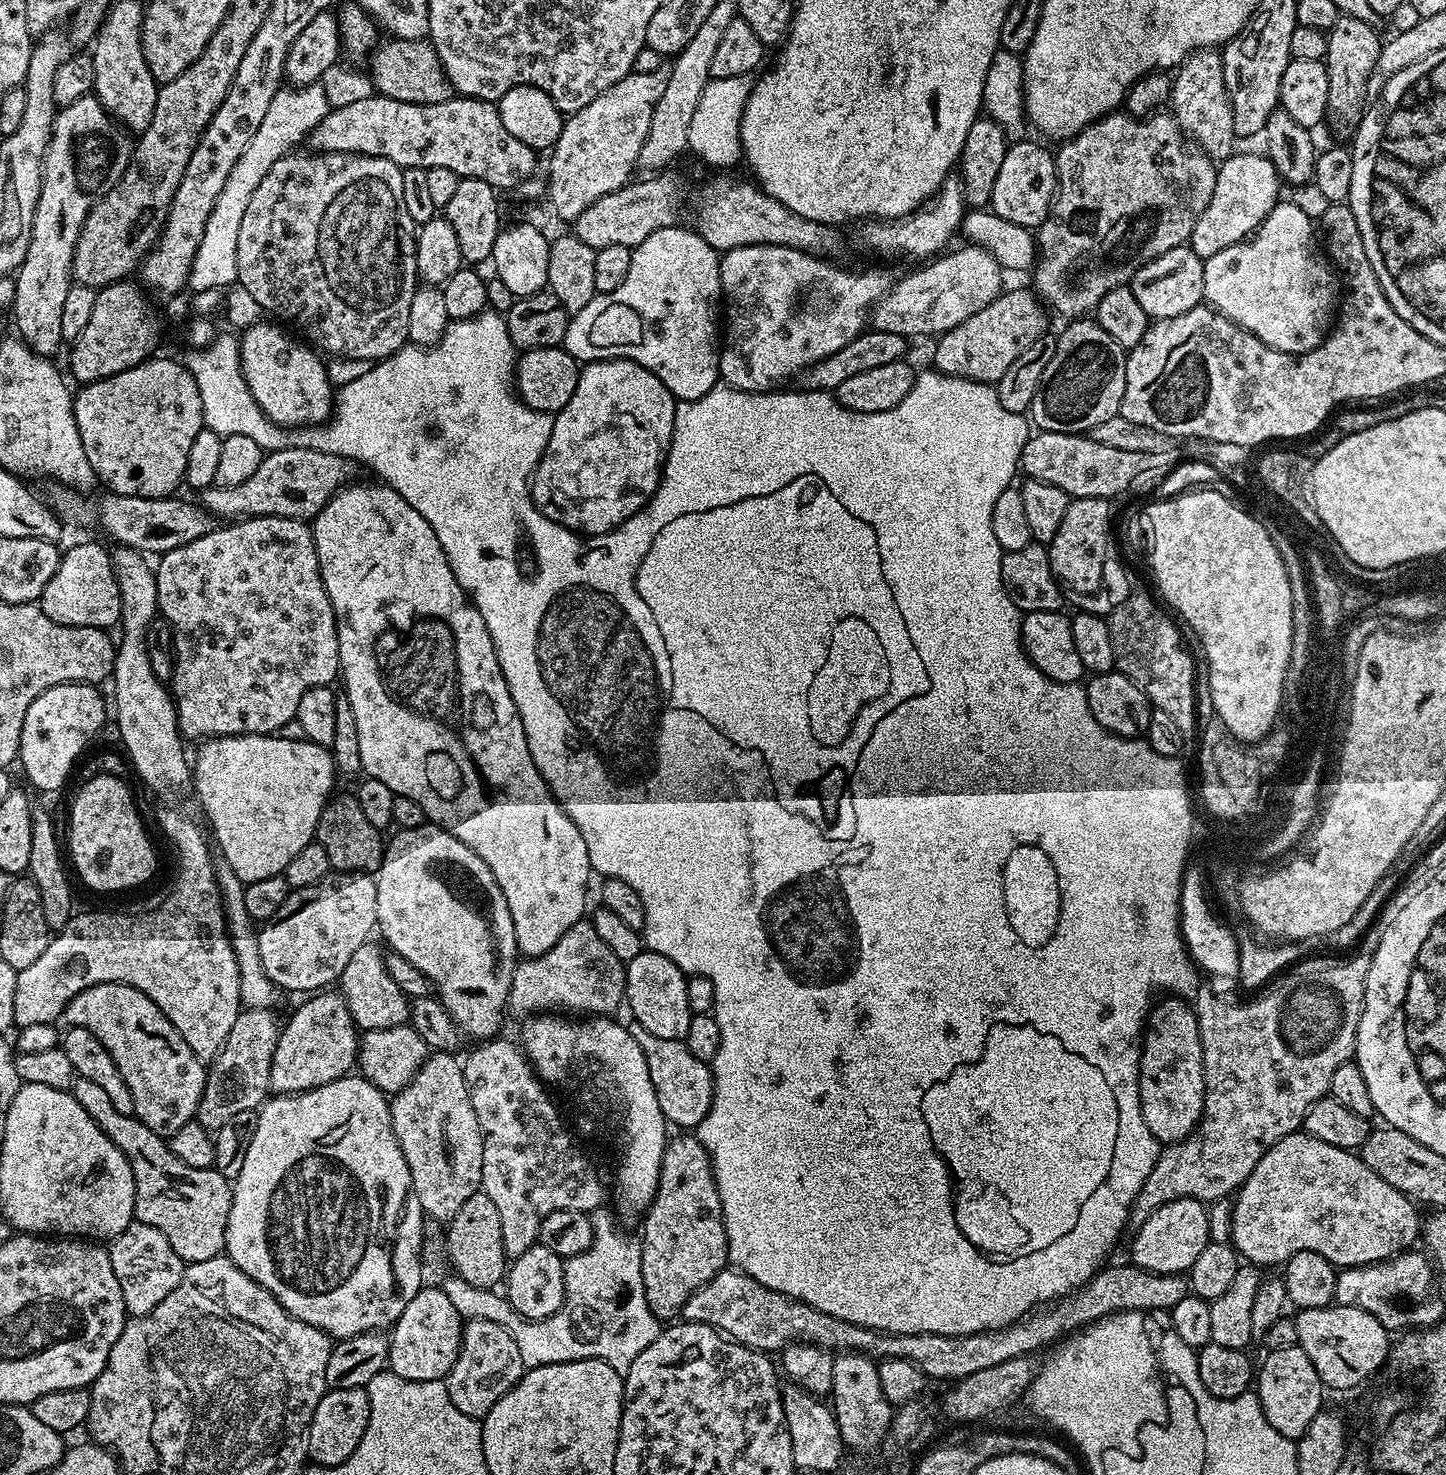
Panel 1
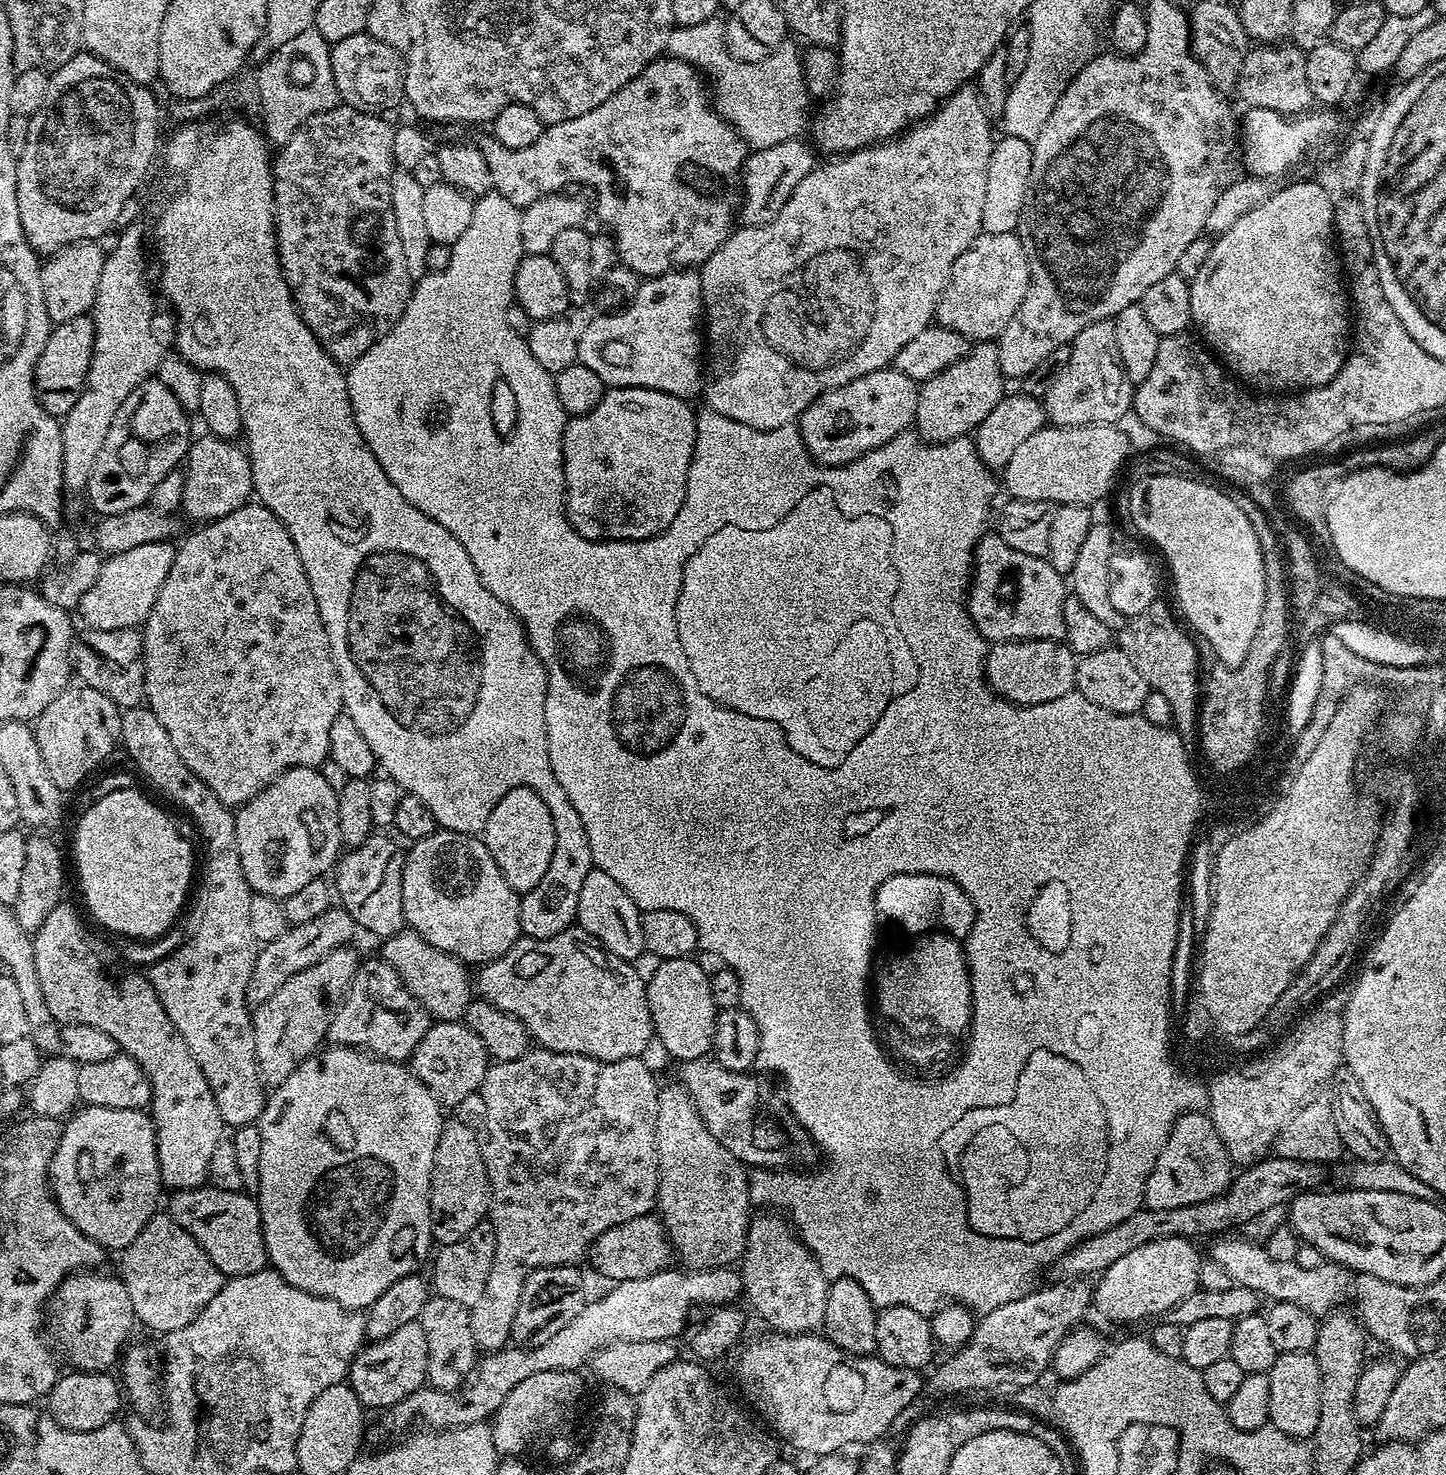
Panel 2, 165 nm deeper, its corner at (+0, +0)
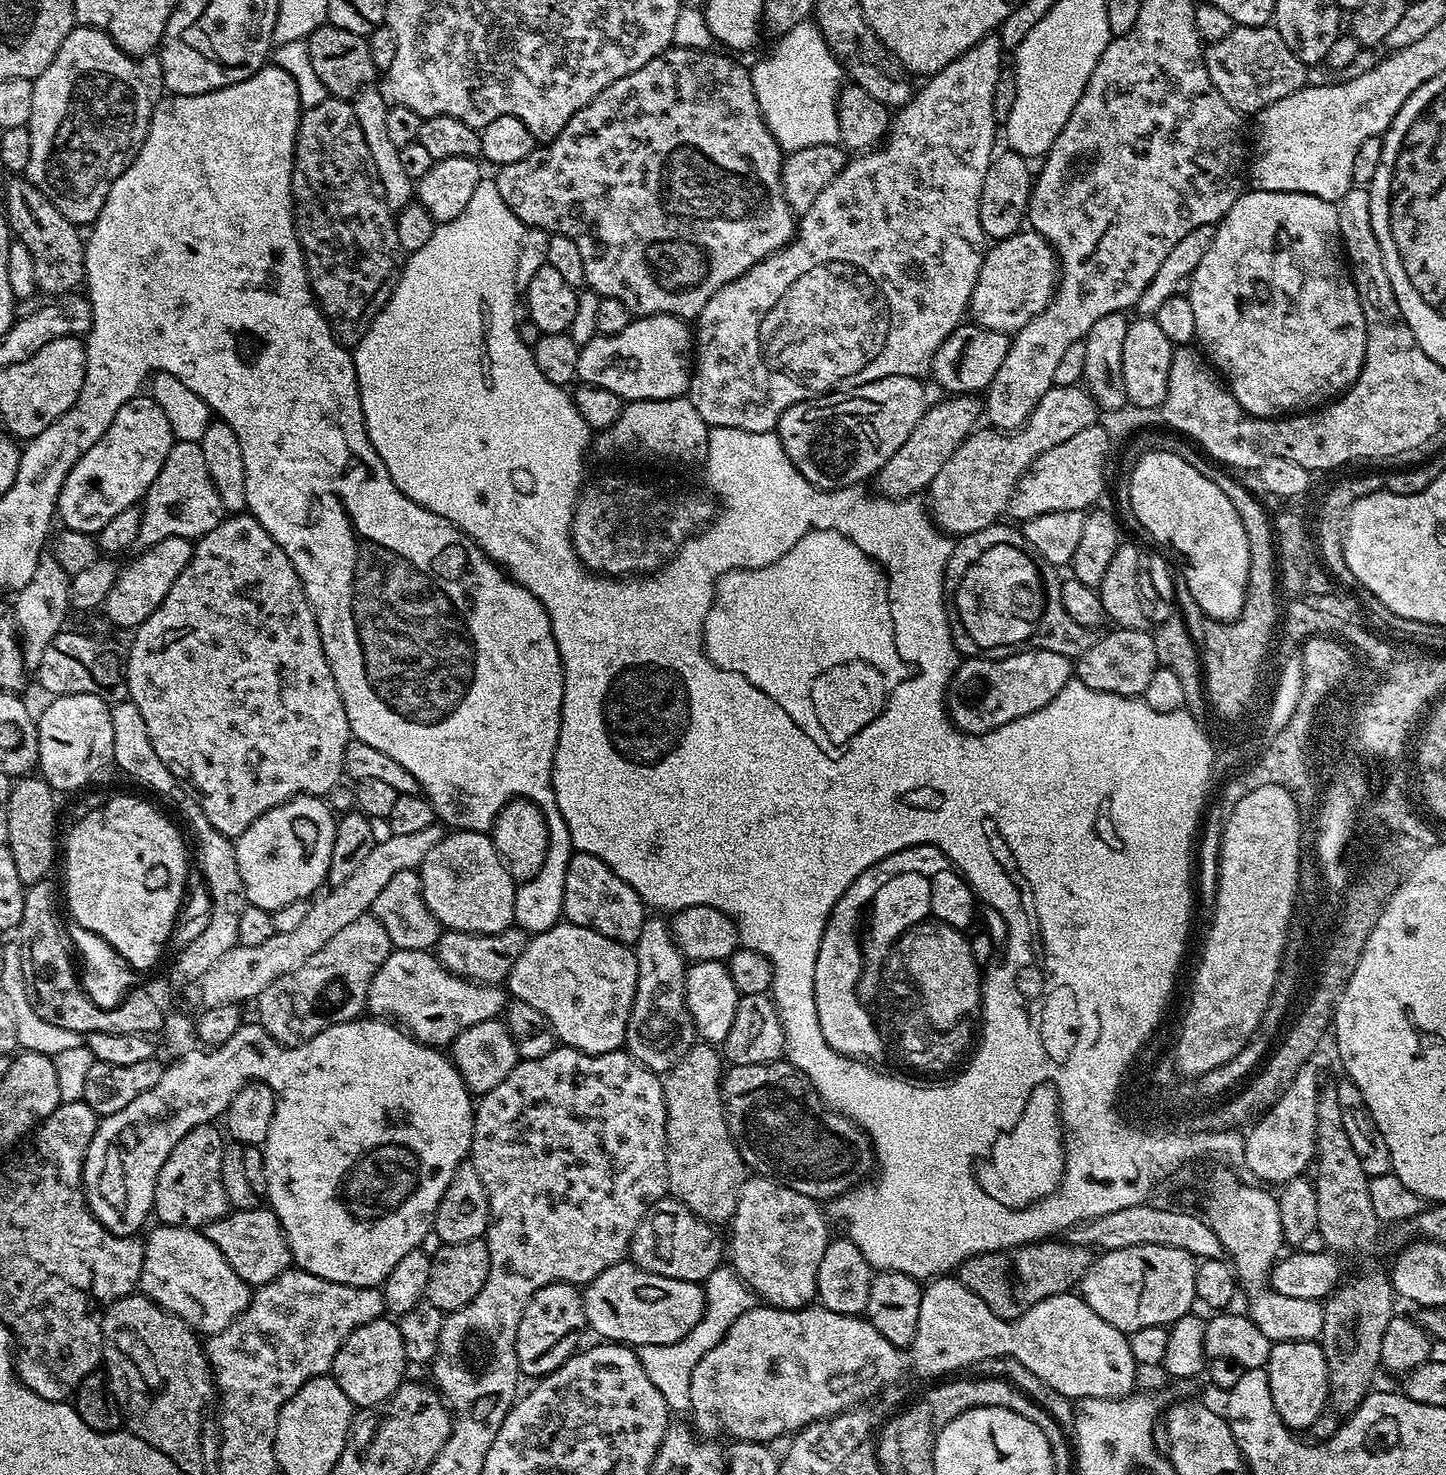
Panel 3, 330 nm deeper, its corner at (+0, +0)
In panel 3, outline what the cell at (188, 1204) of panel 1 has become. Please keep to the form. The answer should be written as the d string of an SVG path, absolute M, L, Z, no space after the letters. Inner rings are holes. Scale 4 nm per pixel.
M257 1206L250 1210L232 1210L227 1216L204 1225L204 1236L222 1250L222 1258L234 1266L234 1274L242 1278L250 1286L259 1286L278 1278L278 1274L292 1264L292 1251L288 1248L288 1239L273 1214L267 1206Z

